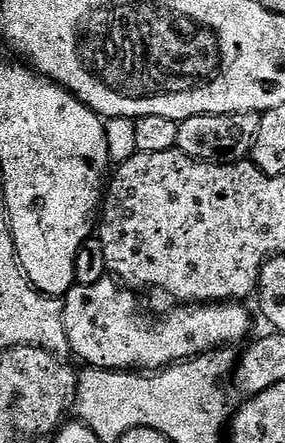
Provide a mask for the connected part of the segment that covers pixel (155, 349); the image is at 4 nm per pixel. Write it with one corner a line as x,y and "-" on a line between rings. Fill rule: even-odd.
106,278
94,284
73,285
64,297
65,309
61,317
67,330
69,352
90,368
108,368
111,372
130,370
160,370
182,360
191,360
203,352
211,352
226,346
235,346
249,332
249,312
241,302
218,302
216,304
191,304
177,306
174,312
166,314
162,320
149,321
141,313
138,293
122,286
116,279

